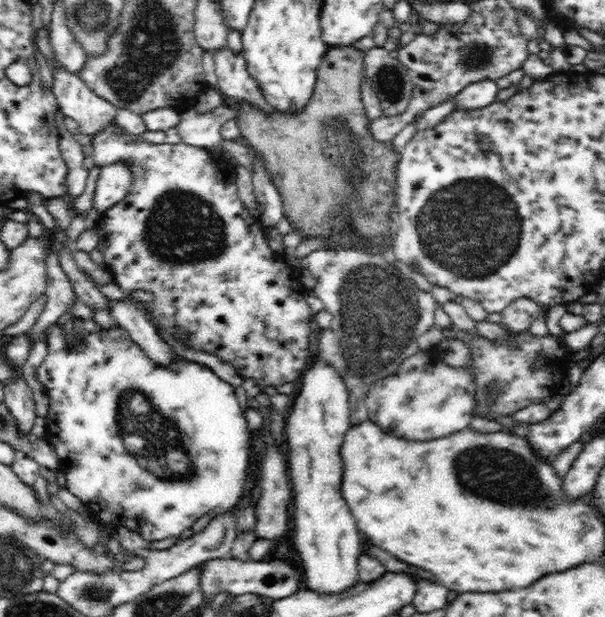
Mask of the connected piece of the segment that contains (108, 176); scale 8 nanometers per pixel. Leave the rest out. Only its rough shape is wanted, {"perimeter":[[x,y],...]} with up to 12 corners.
{"perimeter":[[124,162],[101,167],[92,208],[101,216],[133,182]]}

